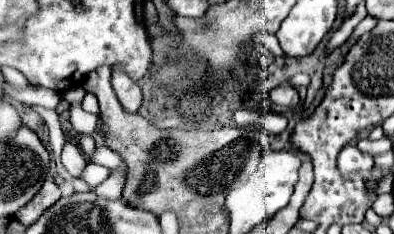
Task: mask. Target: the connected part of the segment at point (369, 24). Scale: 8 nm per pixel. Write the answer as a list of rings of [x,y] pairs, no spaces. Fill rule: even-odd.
[[[365,16],[357,26],[355,26],[355,30],[353,30],[353,38],[359,38],[359,36],[363,36],[365,32],[371,32],[371,28],[375,28],[375,24],[377,24],[377,20],[375,18],[371,18],[371,16]]]

